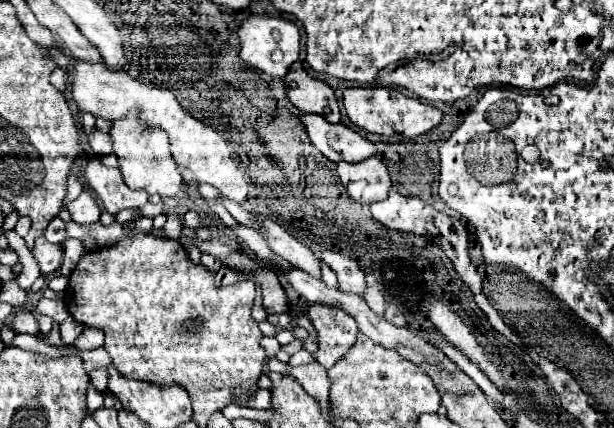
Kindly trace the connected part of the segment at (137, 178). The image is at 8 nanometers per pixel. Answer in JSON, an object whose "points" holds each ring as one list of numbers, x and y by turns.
{"points":[[133,111,125,119,113,121,111,129,111,139,113,139,113,149,119,159,119,171,131,189,143,189,149,195,157,193,161,197,173,197,179,193,183,187,183,177,177,169,177,165,171,159,169,153,169,141,165,133,157,133,157,129,147,127,143,121,133,115]]}

